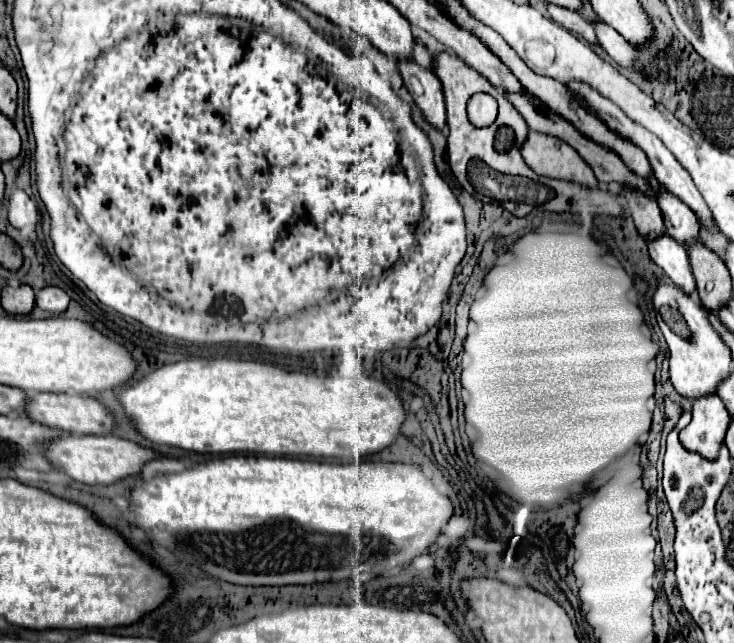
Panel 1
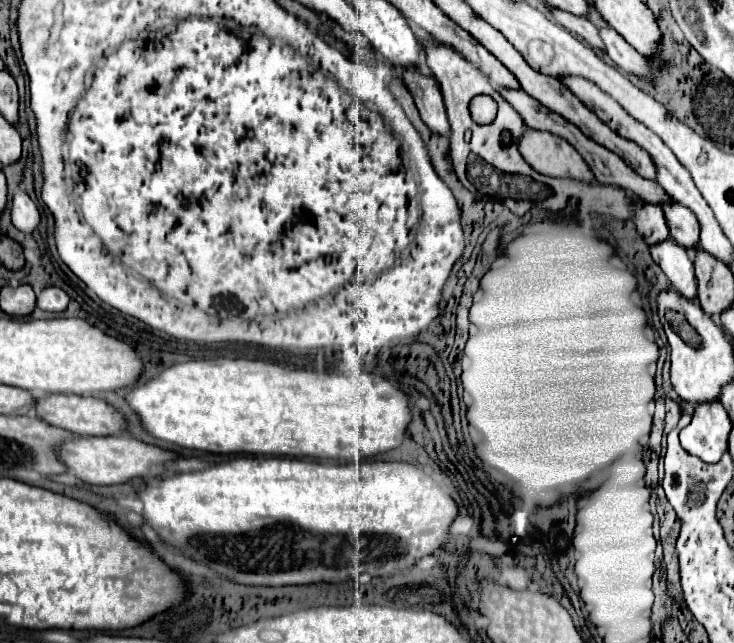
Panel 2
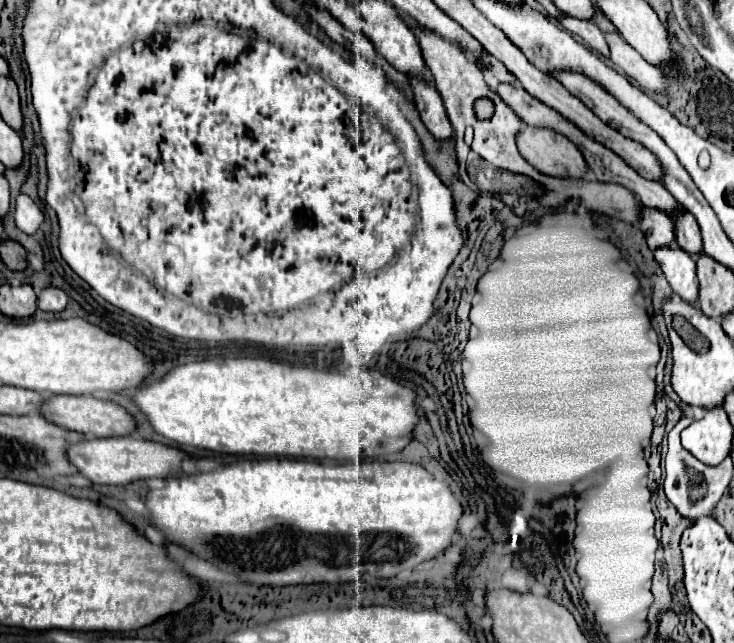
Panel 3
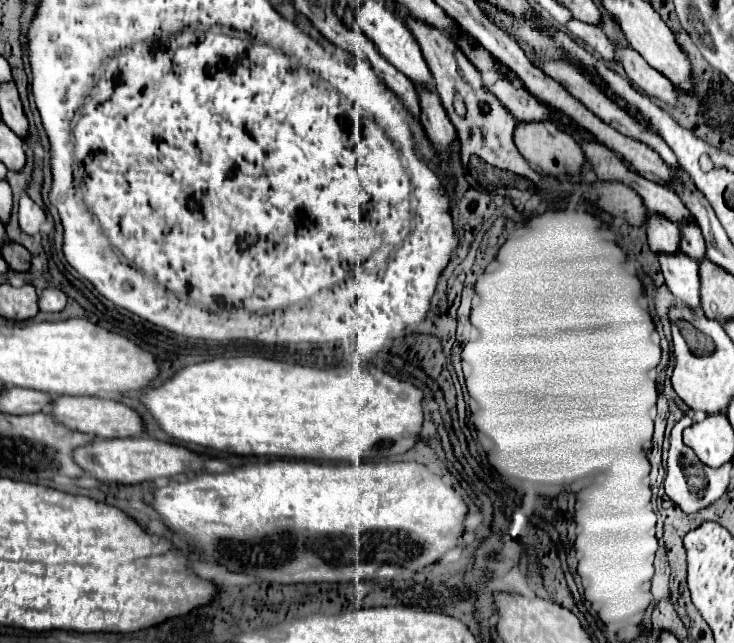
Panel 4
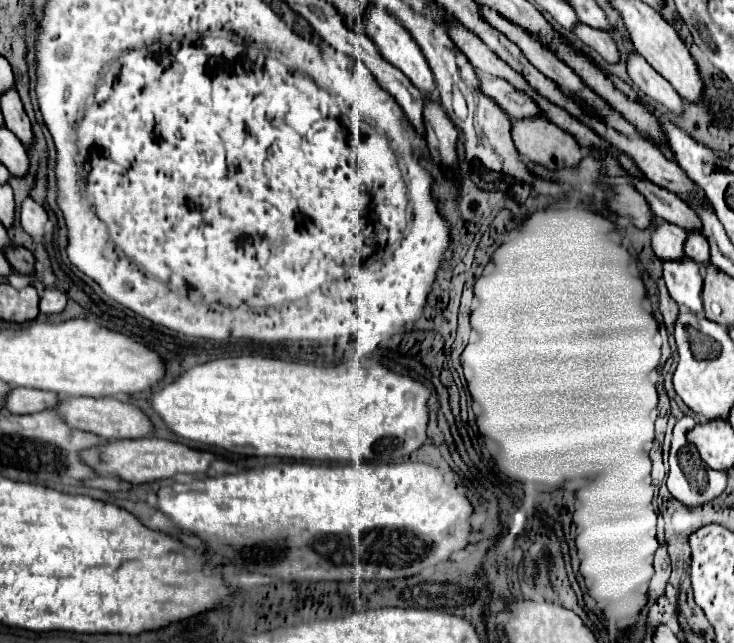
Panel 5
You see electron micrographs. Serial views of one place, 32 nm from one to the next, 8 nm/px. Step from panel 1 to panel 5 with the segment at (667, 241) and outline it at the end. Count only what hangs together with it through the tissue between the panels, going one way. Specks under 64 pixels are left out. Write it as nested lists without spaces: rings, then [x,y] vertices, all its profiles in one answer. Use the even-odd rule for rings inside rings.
[[[684,260],[680,264],[664,264],[664,280],[670,296],[684,310],[702,314],[702,286],[704,276],[700,264],[694,260]]]

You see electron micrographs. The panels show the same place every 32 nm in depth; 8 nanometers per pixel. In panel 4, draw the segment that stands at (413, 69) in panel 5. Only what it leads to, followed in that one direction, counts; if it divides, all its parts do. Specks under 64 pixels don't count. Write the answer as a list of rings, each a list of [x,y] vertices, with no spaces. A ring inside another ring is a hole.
[[[334,4],[334,10],[344,20],[344,24],[348,24],[354,30],[364,32],[376,44],[376,50],[392,66],[396,66],[400,72],[404,72],[416,86],[426,88],[426,90],[432,88],[432,74],[430,74],[430,68],[428,68],[428,64],[426,64],[426,60],[424,60],[424,56],[420,52],[420,46],[414,42],[414,36],[406,28],[406,24],[388,6],[384,6],[384,4],[364,4],[360,8],[360,12],[356,12],[356,16],[354,16],[354,12],[340,8],[338,4]]]

